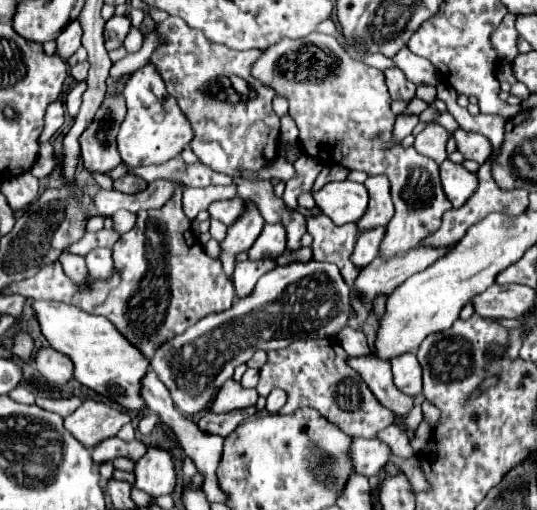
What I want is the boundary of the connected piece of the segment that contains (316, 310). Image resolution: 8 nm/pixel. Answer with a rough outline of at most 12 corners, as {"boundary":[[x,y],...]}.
{"boundary":[[293,262],[167,340],[151,368],[187,418],[257,350],[333,338],[335,264]]}

